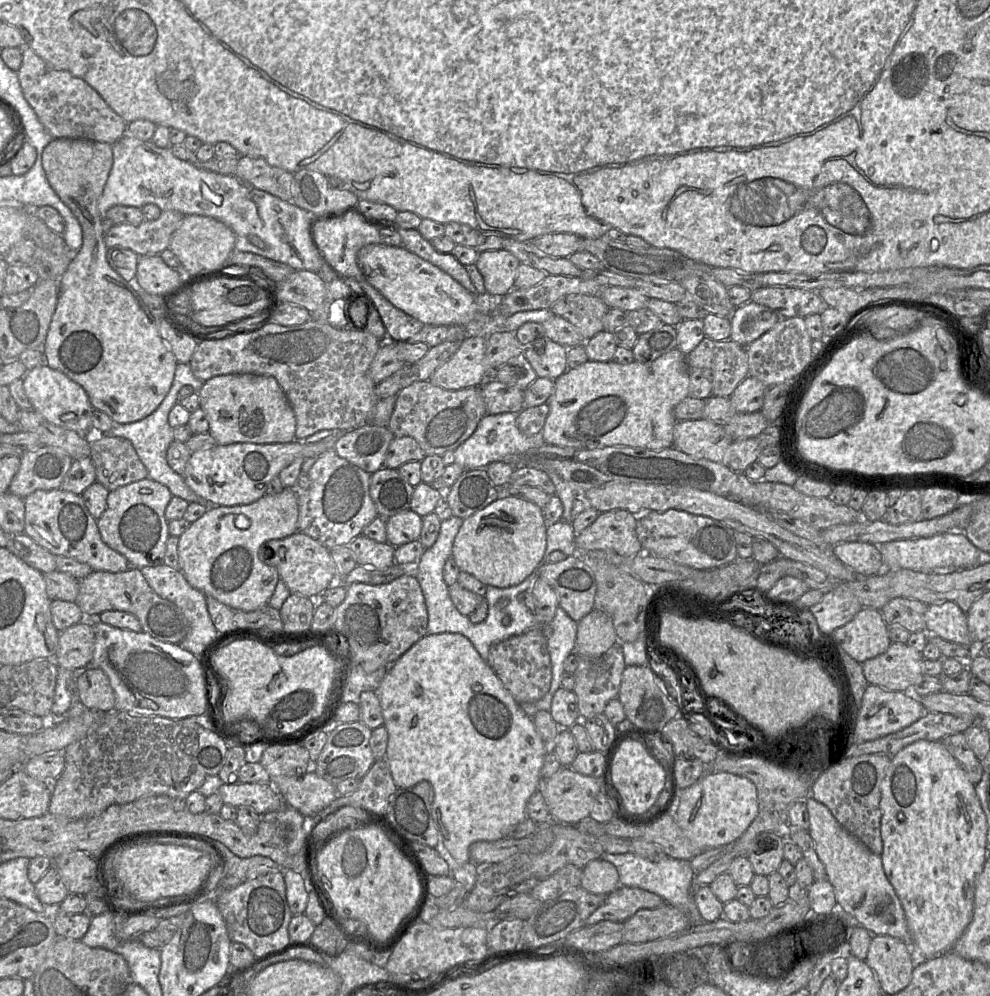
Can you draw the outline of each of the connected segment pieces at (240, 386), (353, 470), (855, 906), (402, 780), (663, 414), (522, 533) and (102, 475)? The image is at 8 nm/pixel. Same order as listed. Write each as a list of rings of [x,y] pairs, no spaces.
[[[226,374],[207,380],[199,391],[201,408],[207,413],[209,432],[219,445],[234,443],[289,443],[295,440],[296,417],[293,409],[278,384],[277,380],[268,375],[259,374]]]
[[[334,449],[321,454],[308,472],[310,487],[298,492],[298,531],[329,550],[349,545],[378,513],[370,496],[371,474],[340,457]]]
[[[812,797],[805,802],[810,820],[809,834],[834,888],[838,905],[872,935],[890,935],[910,942],[905,912],[884,872],[882,854],[874,854],[857,837],[846,831],[825,805]]]
[[[459,633],[427,634],[422,637],[389,667],[375,693],[380,701],[384,719],[383,726],[388,732],[386,762],[396,787],[409,788],[421,781],[428,781],[433,788],[432,817],[439,834],[439,841],[434,849],[447,862],[451,876],[452,871],[470,861],[469,847],[472,843],[496,841],[508,837],[511,828],[527,818],[526,805],[530,796],[541,785],[541,768],[545,755],[550,750],[550,745],[542,740],[533,718],[525,713],[512,694],[503,686],[494,670],[482,659],[472,642]]]
[[[675,348],[652,362],[633,361],[630,364],[587,361],[559,376],[547,401],[549,414],[540,437],[544,443],[573,449],[597,449],[609,446],[629,446],[662,450],[674,445],[675,407],[689,396],[690,368],[687,356]]]
[[[507,485],[505,488],[499,488],[499,489],[502,489],[502,491],[499,492],[498,499],[487,505],[485,508],[475,512],[471,516],[463,519],[463,523],[453,541],[452,557],[455,560],[460,571],[464,571],[471,574],[486,586],[506,588],[521,583],[531,573],[533,573],[536,569],[538,569],[539,566],[541,566],[541,560],[543,559],[546,550],[547,524],[544,518],[543,510],[540,507],[538,507],[536,504],[510,495],[507,492]]]
[[[94,432],[91,458],[96,467],[97,482],[109,491],[148,477],[147,468],[126,438]]]

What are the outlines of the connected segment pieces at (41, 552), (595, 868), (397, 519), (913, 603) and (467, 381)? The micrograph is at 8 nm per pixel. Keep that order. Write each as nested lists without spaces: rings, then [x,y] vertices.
[[[24,532],[11,535],[6,548],[29,566],[42,573],[50,573],[57,570],[57,555],[36,543]]]
[[[601,858],[588,862],[582,869],[581,885],[586,891],[597,895],[609,895],[620,886],[617,868]]]
[[[411,509],[386,519],[387,541],[394,547],[419,540],[421,529],[422,517]]]
[[[896,597],[880,611],[887,624],[898,624],[910,633],[926,630],[928,605],[916,599]]]
[[[468,336],[459,349],[429,379],[435,386],[446,390],[480,387],[489,377],[485,366],[486,338]]]

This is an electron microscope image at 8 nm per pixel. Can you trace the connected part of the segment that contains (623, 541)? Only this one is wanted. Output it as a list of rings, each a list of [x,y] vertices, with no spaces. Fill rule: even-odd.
[[[623,509],[602,512],[597,519],[575,536],[576,549],[613,551],[631,556],[642,550],[637,536],[637,516]]]

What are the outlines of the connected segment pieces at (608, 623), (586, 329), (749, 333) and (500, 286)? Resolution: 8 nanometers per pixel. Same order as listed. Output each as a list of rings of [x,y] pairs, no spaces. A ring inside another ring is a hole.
[[[594,608],[577,623],[574,652],[580,656],[597,658],[617,641],[611,618]]]
[[[570,294],[556,301],[550,309],[554,315],[573,324],[584,340],[589,340],[604,331],[603,317],[610,308],[600,297]]]
[[[749,301],[735,308],[730,316],[730,339],[746,347],[773,328],[780,320],[781,317],[773,310]]]
[[[506,249],[480,252],[477,268],[484,279],[486,293],[492,299],[499,299],[514,288],[520,260]]]

